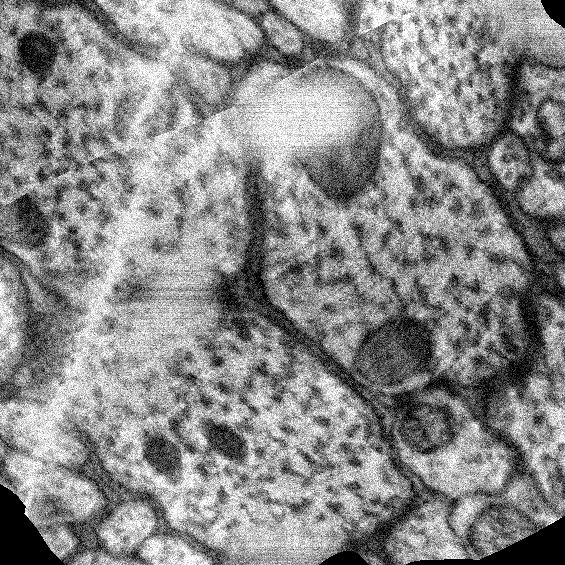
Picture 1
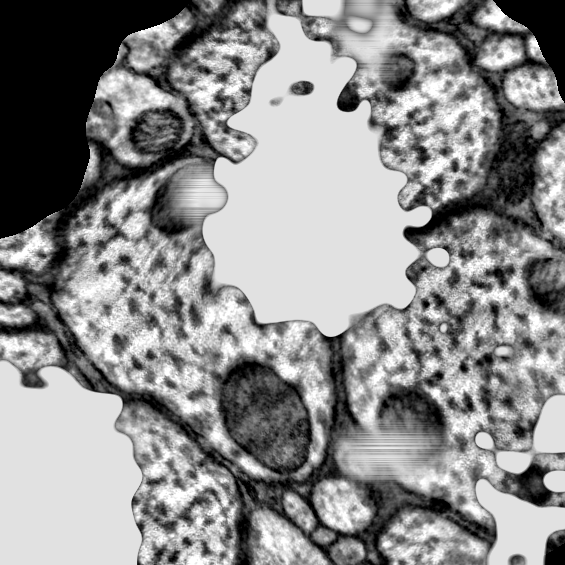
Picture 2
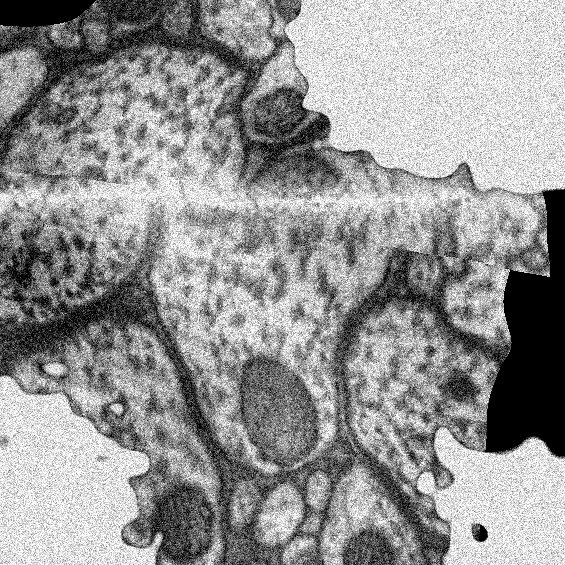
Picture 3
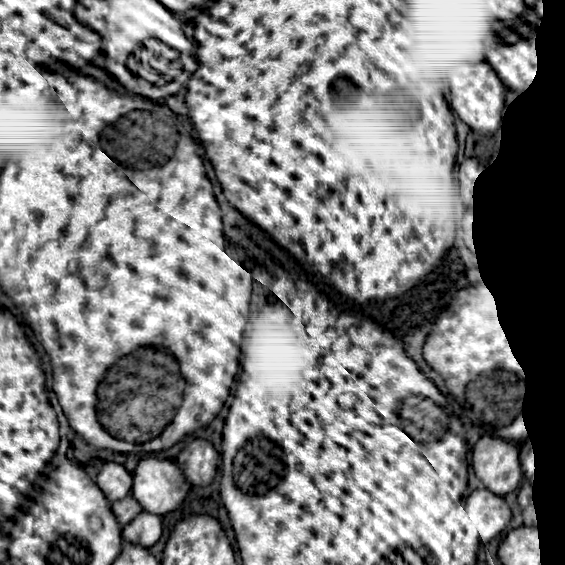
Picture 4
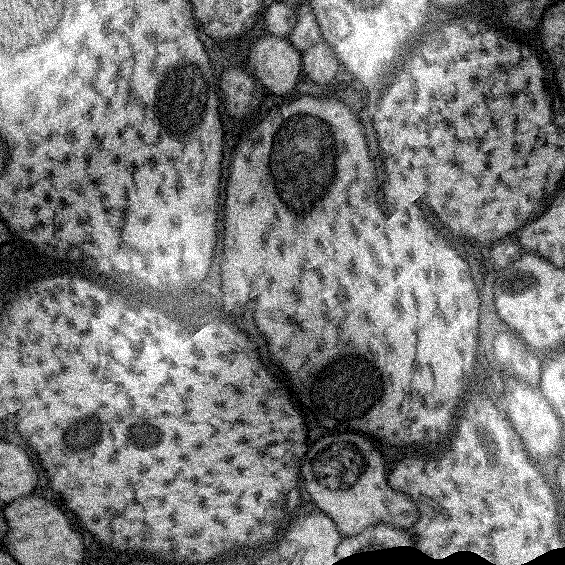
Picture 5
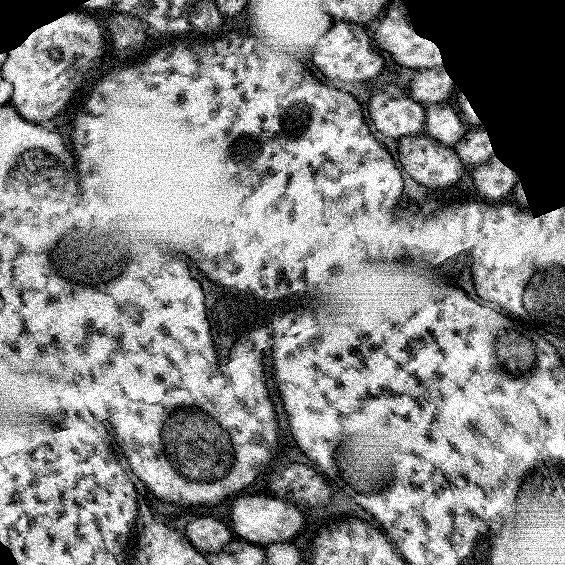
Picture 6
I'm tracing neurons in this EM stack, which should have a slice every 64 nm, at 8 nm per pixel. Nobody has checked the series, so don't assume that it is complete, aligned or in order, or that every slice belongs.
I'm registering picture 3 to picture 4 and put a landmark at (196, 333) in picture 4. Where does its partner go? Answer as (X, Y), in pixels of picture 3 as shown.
(224, 365)

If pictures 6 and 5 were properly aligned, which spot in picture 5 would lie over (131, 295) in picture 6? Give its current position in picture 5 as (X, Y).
(323, 334)

